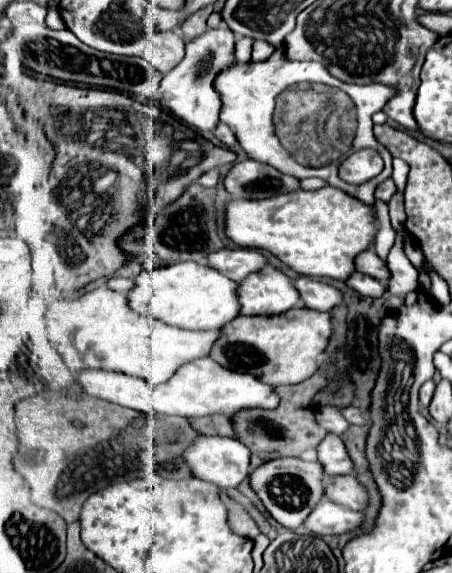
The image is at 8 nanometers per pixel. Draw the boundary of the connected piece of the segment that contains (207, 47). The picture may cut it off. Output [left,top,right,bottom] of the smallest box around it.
[160,26,234,132]

